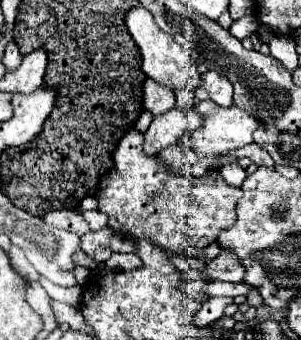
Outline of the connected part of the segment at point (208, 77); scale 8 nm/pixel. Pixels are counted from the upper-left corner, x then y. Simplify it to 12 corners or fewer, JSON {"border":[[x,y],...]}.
{"border":[[207,71],[195,91],[199,101],[233,105],[233,89],[225,77]]}

